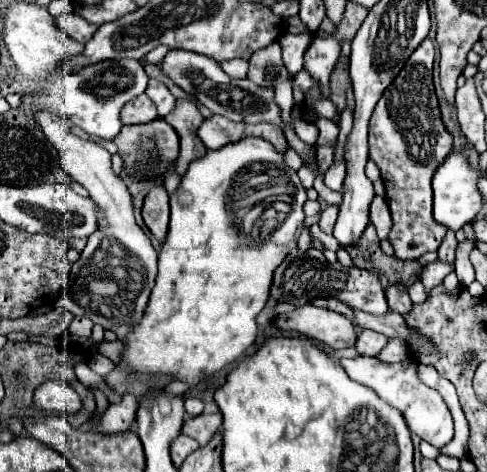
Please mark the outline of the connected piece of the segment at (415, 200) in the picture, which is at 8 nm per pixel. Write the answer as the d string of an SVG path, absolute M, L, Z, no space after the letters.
M423 40L393 84L383 92L369 122L369 158L381 170L387 190L385 200L393 216L389 242L399 260L417 260L425 252L435 252L447 232L445 226L435 222L431 212L431 178L453 148L453 136L441 120L433 86L433 58L431 40Z

